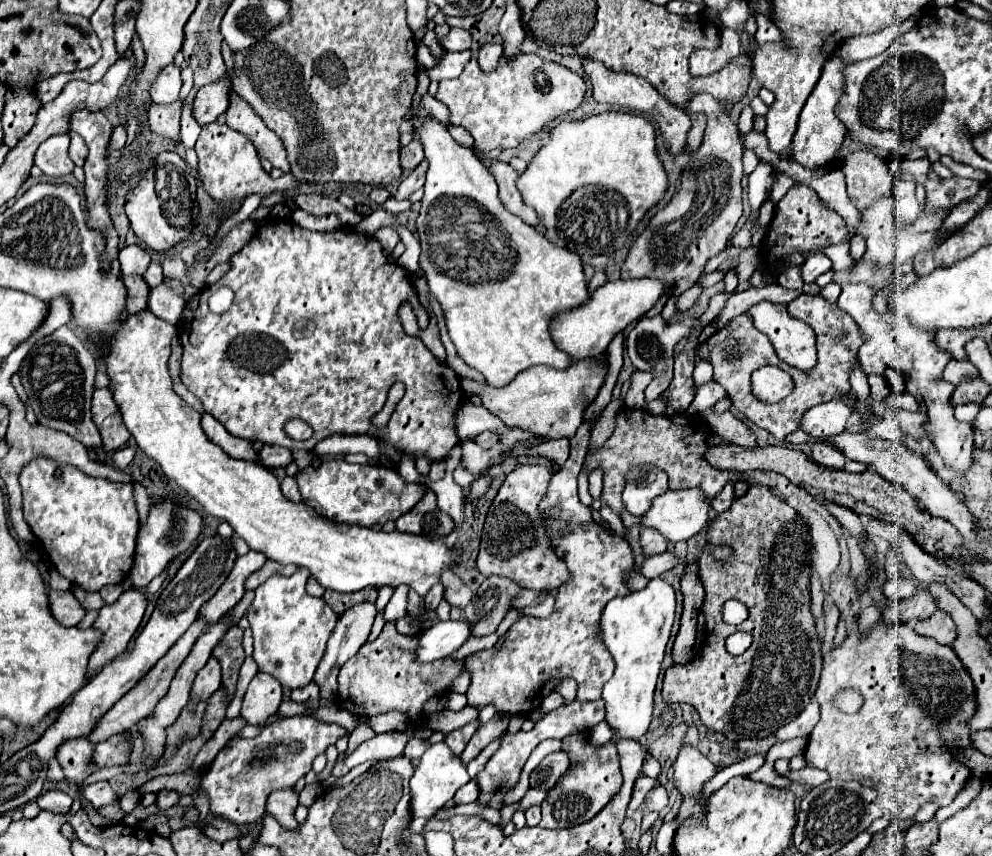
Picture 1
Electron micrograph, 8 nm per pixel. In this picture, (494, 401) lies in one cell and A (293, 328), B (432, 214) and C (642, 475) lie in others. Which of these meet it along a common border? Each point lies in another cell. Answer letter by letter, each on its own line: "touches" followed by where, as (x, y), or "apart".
A: touches (461, 388)
B: touches (525, 369)
C: apart

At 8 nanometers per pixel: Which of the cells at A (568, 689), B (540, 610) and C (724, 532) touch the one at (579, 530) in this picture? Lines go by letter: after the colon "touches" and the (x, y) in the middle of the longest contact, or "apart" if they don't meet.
A: touches (571, 679)
B: touches (542, 617)
C: apart

